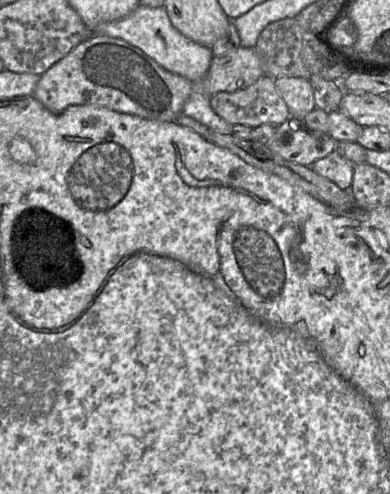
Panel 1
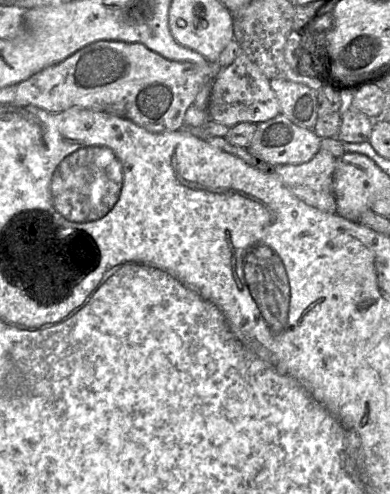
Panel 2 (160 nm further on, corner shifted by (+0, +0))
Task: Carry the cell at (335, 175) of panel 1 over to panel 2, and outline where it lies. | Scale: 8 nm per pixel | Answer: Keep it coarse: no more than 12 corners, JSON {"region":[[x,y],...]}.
{"region":[[319,150],[308,162],[274,166],[304,203],[337,213],[336,158]]}

